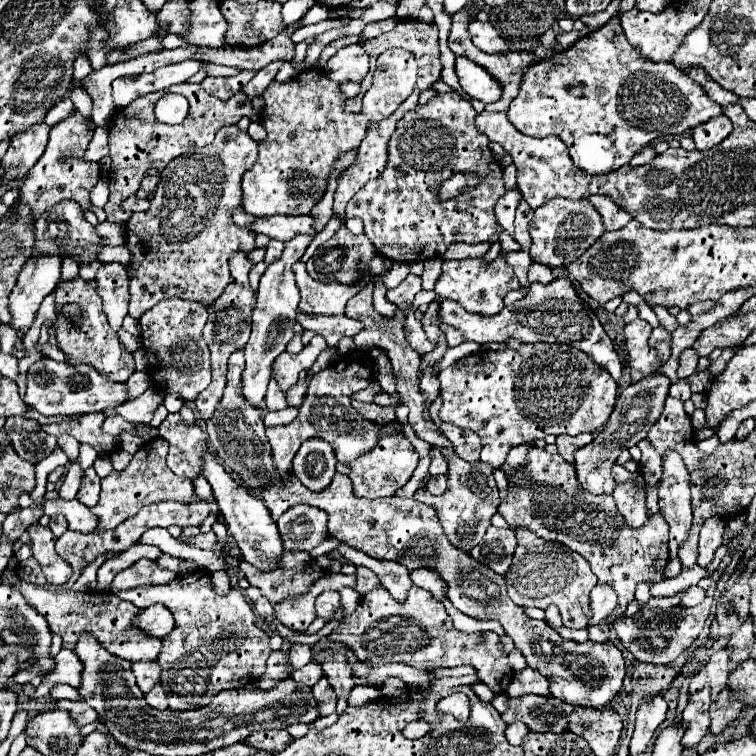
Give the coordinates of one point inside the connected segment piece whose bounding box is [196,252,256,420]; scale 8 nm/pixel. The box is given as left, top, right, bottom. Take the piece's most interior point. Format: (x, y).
(228, 327)

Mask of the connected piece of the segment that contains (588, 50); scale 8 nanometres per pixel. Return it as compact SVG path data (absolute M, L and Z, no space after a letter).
M612 18L606 26L590 32L588 36L584 36L582 40L578 40L578 42L576 42L574 46L570 46L568 50L556 52L556 54L552 54L552 58L542 60L542 62L530 66L530 68L526 70L524 80L522 80L518 98L516 98L516 100L510 104L510 108L508 108L508 120L514 124L514 128L516 128L518 132L522 132L522 134L526 134L526 136L534 136L534 138L560 136L560 140L566 144L566 148L568 148L574 164L576 164L578 168L582 168L584 172L588 172L588 174L610 174L610 172L626 166L626 164L632 160L632 156L634 156L636 152L640 152L640 148L644 148L650 140L660 138L660 136L680 136L680 134L686 134L686 132L690 132L694 126L698 126L698 124L702 124L702 122L706 122L706 120L710 120L710 118L714 118L714 116L718 116L718 114L722 114L722 108L720 108L718 104L714 104L714 100L708 98L708 94L704 92L704 88L702 88L700 84L694 84L694 80L690 80L690 76L686 76L684 72L680 72L672 62L646 60L646 56L642 56L634 46L630 46L630 42L626 40L626 36L624 36L624 32L622 32L619 18Z

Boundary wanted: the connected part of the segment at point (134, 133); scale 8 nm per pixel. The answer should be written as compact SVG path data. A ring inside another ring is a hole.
M191 84L172 85L172 92L182 94L190 104L186 120L182 124L178 124L178 126L160 124L154 118L154 106L156 106L158 98L162 96L162 92L148 94L148 98L136 100L128 108L122 108L122 110L118 110L114 114L114 122L110 126L110 158L112 158L112 168L110 168L110 178L108 178L108 182L110 182L110 198L108 198L106 206L104 206L106 218L110 222L130 220L132 212L122 212L120 204L128 196L136 194L146 170L150 170L150 168L162 170L162 168L166 168L166 164L172 158L182 156L182 154L190 154L190 152L194 152L194 150L198 150L202 146L212 144L218 128L222 128L224 124L236 124L244 116L248 116L250 122L258 120L258 114L254 112L252 102L242 92L234 94L228 102L222 102L222 100L210 96L204 88L195 88L195 85Z

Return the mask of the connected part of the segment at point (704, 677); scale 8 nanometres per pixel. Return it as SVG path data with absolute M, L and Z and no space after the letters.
M720 650L711 656L710 661L694 675L689 685L689 695L695 694L695 690L699 691L703 686L710 686L712 701L716 701L718 694L725 688L728 683L730 671L736 667L744 659L750 657L749 652L744 650L739 652L739 660L732 657L730 661L730 650Z

